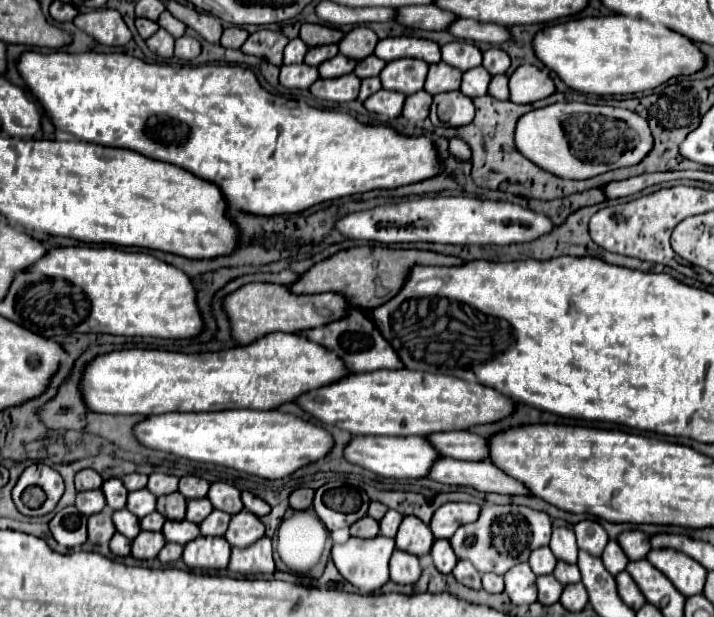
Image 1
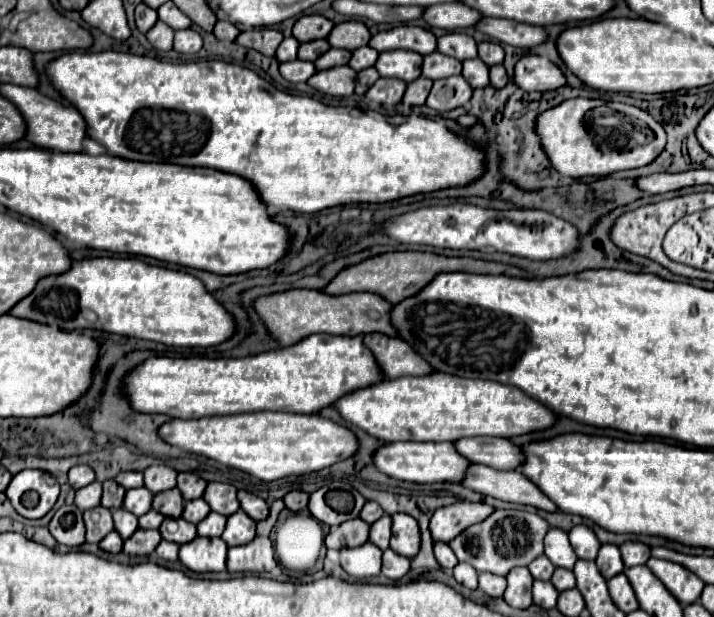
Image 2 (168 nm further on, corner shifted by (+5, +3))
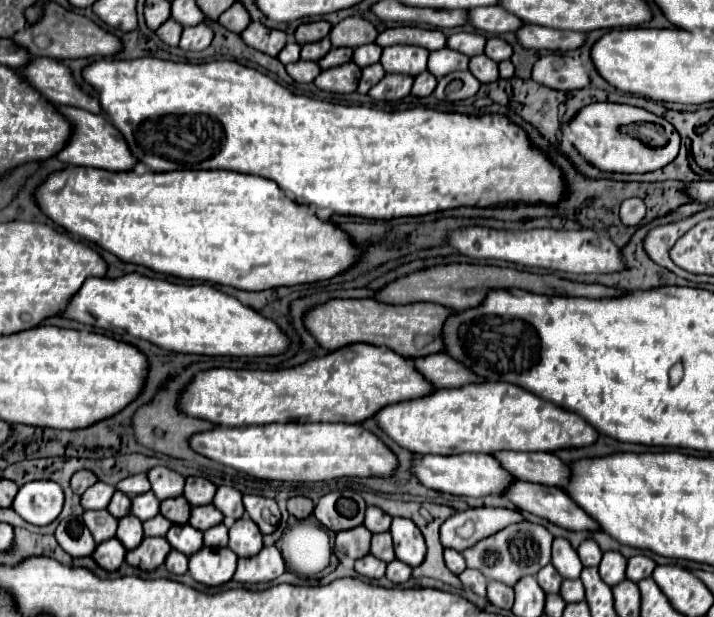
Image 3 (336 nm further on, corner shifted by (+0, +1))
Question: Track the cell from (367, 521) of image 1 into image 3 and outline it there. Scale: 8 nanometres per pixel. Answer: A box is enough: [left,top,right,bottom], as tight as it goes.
[336,525,372,559]

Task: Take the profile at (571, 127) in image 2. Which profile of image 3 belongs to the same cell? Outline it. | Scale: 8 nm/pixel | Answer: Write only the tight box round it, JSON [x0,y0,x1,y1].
[568,103,680,173]

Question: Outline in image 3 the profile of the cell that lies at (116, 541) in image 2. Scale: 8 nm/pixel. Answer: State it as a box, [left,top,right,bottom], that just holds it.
[92,537,126,571]

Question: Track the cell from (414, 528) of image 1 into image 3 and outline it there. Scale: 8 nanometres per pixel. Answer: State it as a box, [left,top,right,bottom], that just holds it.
[390,517,426,567]

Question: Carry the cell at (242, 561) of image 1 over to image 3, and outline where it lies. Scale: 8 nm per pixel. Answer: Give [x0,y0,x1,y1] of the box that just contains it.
[234,547,286,583]

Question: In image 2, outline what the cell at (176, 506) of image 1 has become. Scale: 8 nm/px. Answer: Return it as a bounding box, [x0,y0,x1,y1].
[153,489,185,519]

